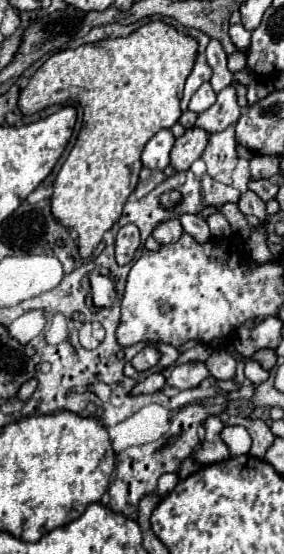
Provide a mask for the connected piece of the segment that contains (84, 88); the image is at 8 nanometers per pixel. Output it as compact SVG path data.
M156 20L124 38L106 38L102 42L78 46L76 50L62 50L52 54L30 78L24 92L20 92L18 106L22 114L34 114L36 110L63 104L68 100L78 100L84 108L84 126L70 156L56 176L52 194L52 214L66 228L74 228L78 232L78 250L82 258L88 258L94 252L94 248L102 242L104 232L108 232L122 216L122 208L138 184L138 174L142 170L140 154L146 142L160 128L176 124L182 116L182 86L194 68L196 54L198 42L192 36L182 36L174 26Z

